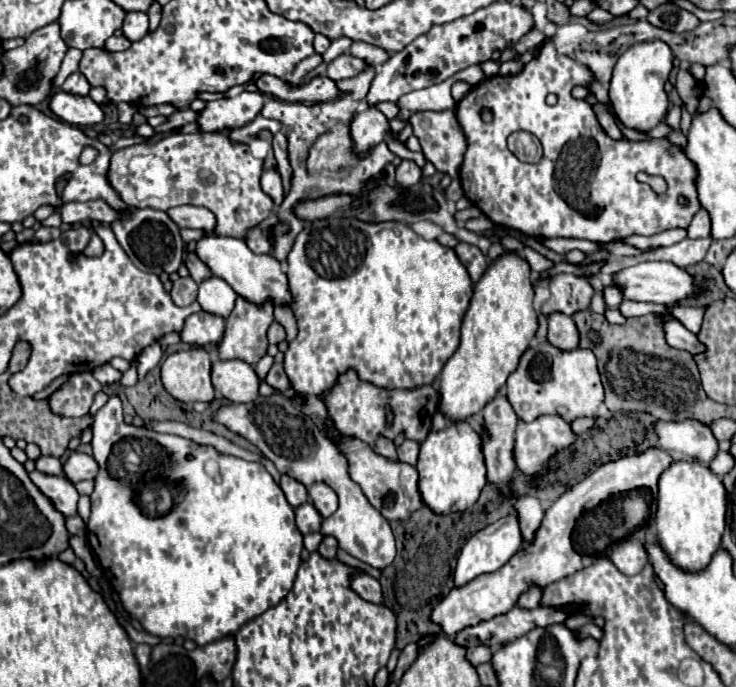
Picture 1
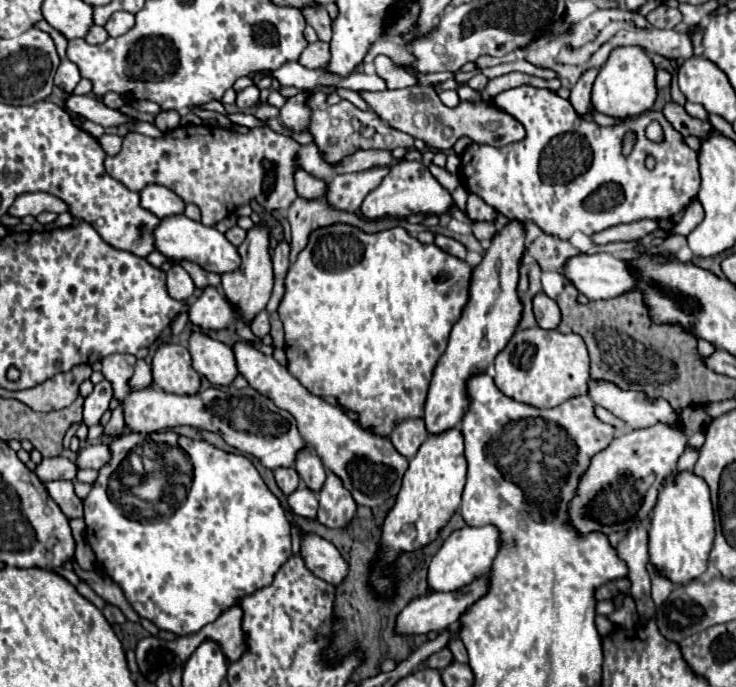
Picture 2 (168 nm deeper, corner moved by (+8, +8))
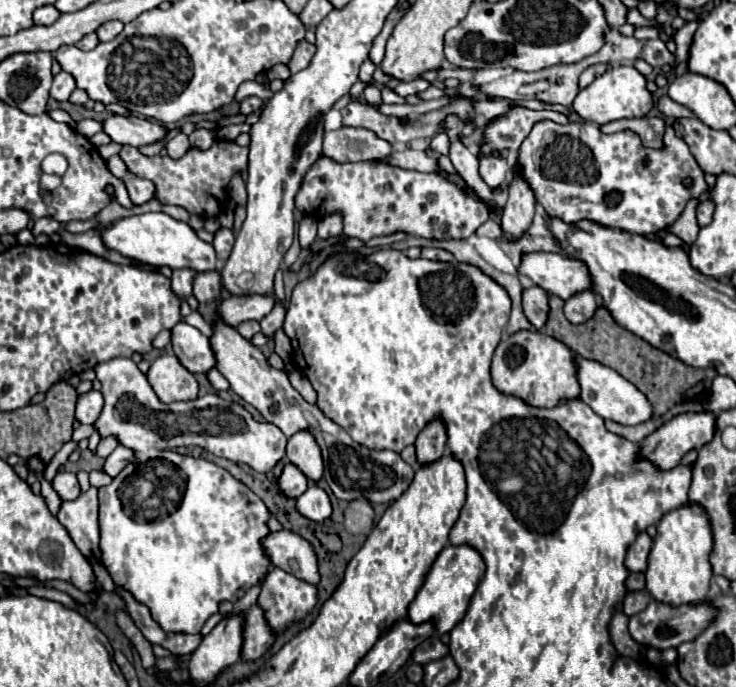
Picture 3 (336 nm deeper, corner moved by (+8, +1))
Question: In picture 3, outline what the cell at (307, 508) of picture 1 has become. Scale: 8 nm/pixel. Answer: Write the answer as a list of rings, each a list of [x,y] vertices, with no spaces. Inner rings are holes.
[[[310,483],[310,487],[306,489],[306,493],[302,493],[296,501],[296,509],[308,517],[310,521],[316,521],[316,523],[322,523],[324,519],[328,519],[332,515],[332,505],[330,505],[330,497],[328,493]]]

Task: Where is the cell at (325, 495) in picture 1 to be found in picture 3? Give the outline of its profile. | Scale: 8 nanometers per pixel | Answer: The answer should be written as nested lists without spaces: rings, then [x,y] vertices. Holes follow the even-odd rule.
[[[298,431],[296,435],[288,437],[286,457],[312,481],[318,481],[324,473],[320,447],[310,431]]]

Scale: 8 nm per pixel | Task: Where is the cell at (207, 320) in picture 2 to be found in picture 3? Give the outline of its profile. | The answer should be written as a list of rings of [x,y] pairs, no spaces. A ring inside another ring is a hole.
[[[234,295],[230,299],[224,299],[220,303],[220,319],[232,327],[236,327],[242,321],[256,319],[260,321],[264,315],[272,311],[276,305],[274,295]]]

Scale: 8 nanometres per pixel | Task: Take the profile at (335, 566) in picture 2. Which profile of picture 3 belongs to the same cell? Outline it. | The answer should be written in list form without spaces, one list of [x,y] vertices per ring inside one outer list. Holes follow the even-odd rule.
[[[292,531],[268,533],[268,539],[264,539],[264,551],[268,551],[268,559],[272,559],[274,567],[280,567],[312,585],[320,581],[314,549],[300,535]]]

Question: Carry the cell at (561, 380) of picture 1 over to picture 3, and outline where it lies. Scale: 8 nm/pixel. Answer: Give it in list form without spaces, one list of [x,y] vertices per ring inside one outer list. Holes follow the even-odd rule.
[[[518,331],[498,343],[492,357],[492,383],[498,391],[520,397],[528,405],[550,409],[580,395],[576,363],[572,357],[572,351],[568,351],[564,343],[540,331]]]

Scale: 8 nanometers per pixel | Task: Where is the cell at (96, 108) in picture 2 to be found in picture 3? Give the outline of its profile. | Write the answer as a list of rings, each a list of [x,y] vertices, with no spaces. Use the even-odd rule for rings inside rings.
[[[110,115],[104,121],[104,131],[112,137],[112,141],[120,145],[142,147],[156,141],[162,141],[168,133],[164,125],[158,125],[150,119],[142,119],[136,115]]]

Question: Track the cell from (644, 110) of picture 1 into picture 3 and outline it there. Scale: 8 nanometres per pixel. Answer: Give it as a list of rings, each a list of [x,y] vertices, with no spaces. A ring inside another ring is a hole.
[[[632,65],[610,67],[604,75],[596,77],[588,87],[584,87],[572,101],[574,113],[578,113],[584,121],[592,121],[598,125],[618,121],[618,119],[646,117],[648,111],[652,109],[652,105],[654,105],[654,101],[652,101],[650,91],[646,89],[646,79]]]

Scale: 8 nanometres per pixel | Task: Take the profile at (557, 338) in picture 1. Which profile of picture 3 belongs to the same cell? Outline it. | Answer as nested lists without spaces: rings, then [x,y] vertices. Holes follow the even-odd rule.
[[[530,287],[522,293],[522,307],[526,319],[536,327],[542,329],[548,319],[548,295],[542,287]]]

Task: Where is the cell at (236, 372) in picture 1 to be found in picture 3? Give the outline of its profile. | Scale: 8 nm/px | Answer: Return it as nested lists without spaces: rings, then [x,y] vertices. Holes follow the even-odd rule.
[[[180,321],[176,323],[176,327],[170,329],[170,333],[172,333],[170,339],[172,349],[188,371],[206,373],[216,365],[208,337],[202,335],[196,327]]]

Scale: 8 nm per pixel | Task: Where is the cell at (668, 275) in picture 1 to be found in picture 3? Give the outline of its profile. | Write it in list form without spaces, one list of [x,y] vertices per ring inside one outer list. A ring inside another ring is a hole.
[[[526,253],[520,259],[518,275],[530,277],[530,281],[548,293],[568,299],[578,291],[590,289],[590,273],[582,261],[564,253]]]

